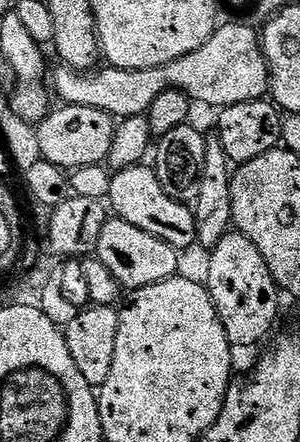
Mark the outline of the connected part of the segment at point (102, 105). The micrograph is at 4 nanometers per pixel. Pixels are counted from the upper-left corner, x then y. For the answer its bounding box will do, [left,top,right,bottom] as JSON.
[50,22,268,121]

